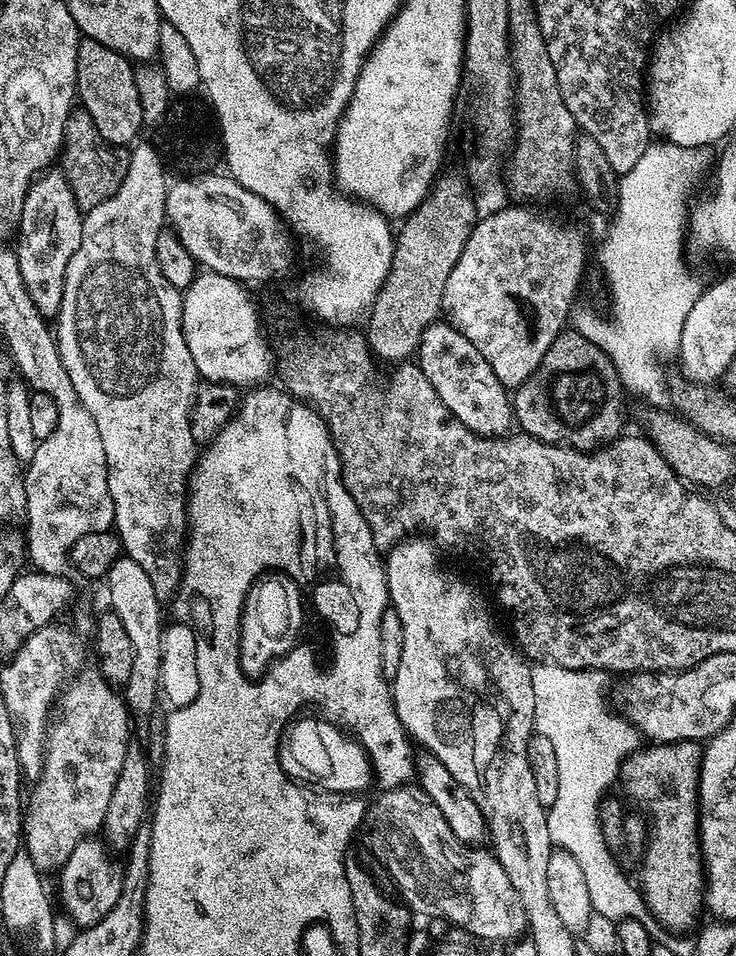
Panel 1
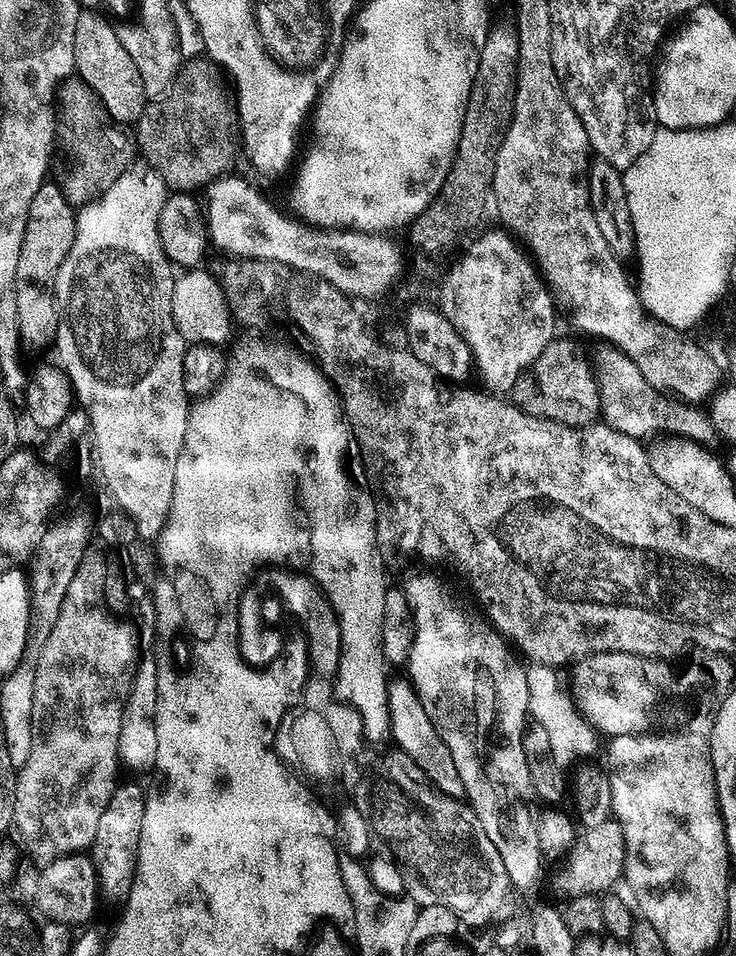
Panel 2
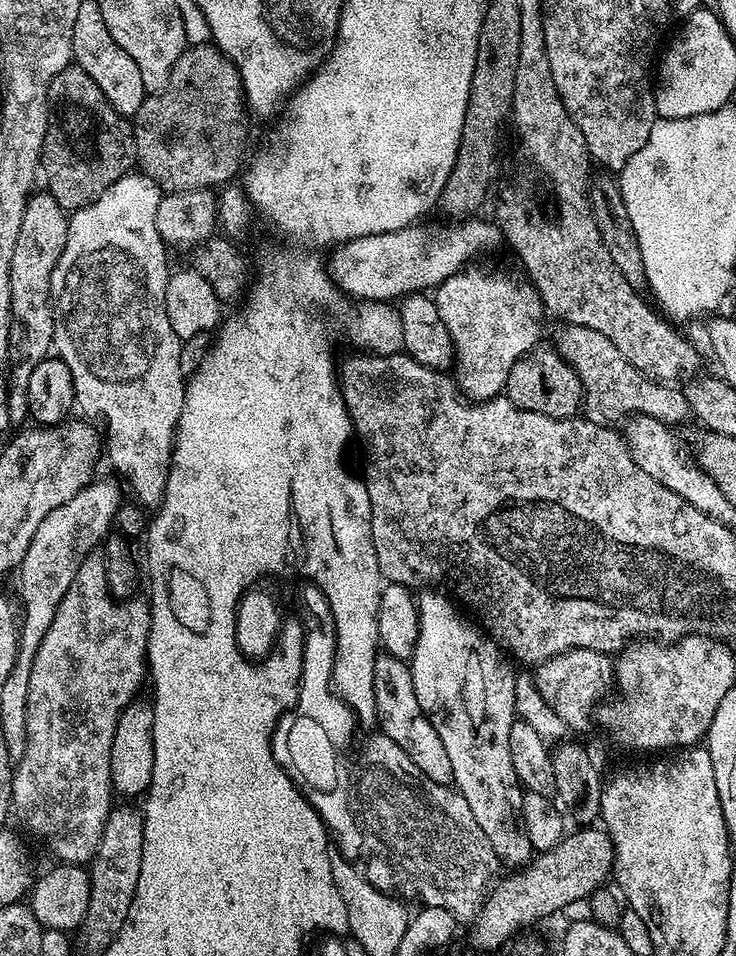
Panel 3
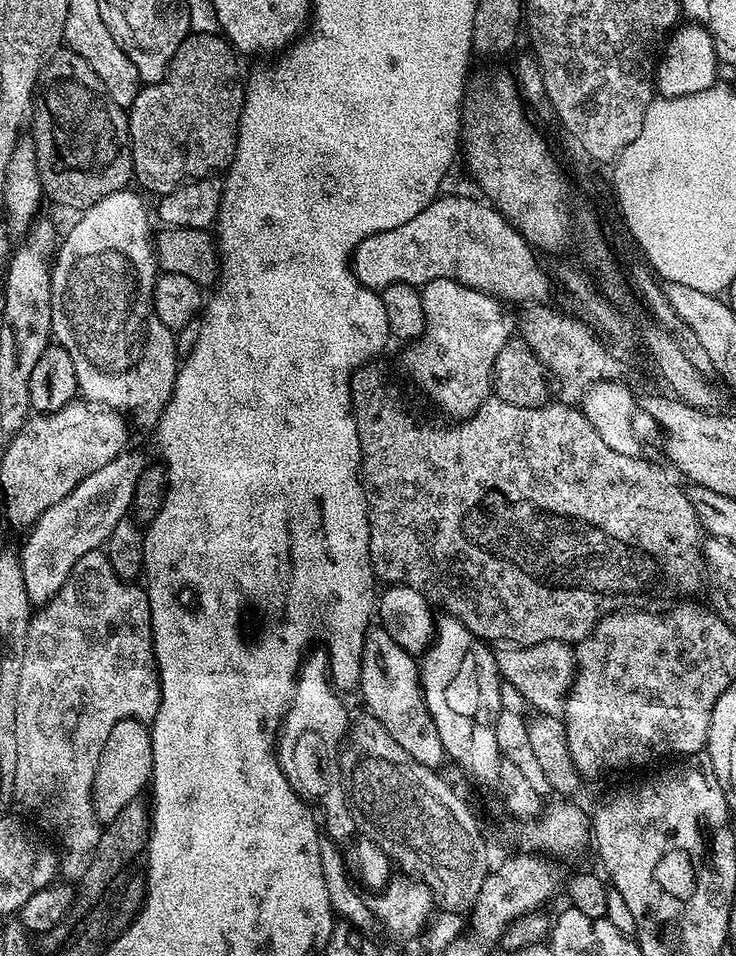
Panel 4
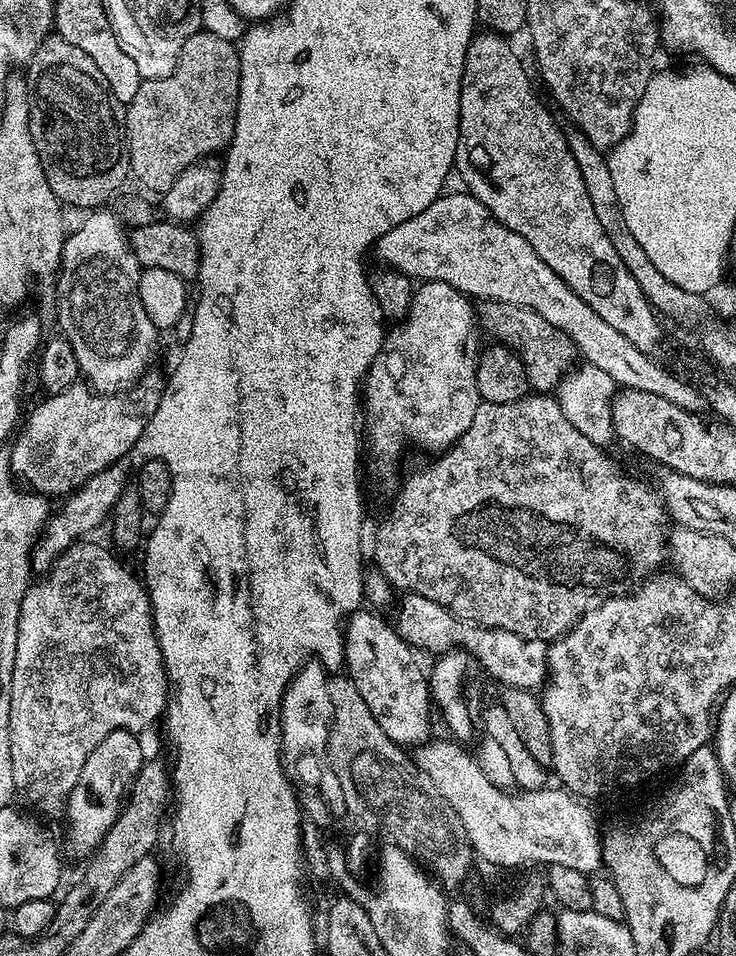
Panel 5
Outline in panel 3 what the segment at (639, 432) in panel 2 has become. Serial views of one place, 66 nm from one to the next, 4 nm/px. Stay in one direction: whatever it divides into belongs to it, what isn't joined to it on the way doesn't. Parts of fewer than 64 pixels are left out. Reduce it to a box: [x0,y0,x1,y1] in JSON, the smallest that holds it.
[554,323,692,426]

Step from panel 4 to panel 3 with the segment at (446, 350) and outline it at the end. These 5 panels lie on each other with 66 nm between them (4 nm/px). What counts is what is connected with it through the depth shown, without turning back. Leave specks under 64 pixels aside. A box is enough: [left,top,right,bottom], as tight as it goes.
[434,267,546,402]

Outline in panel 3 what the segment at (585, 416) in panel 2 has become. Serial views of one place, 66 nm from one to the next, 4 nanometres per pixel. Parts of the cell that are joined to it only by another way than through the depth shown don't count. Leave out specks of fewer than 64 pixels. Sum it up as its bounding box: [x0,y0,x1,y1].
[504,347,586,420]

